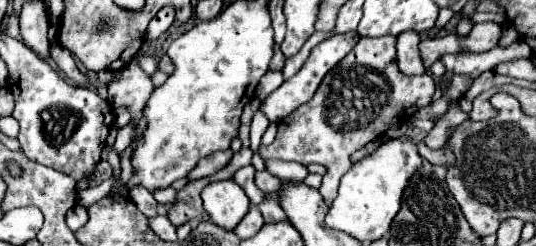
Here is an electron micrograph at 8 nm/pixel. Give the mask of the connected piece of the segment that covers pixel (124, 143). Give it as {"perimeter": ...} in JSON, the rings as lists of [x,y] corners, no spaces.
{"perimeter":[[[129,122],[126,126],[117,133],[117,141],[115,141],[115,145],[113,145],[113,149],[117,151],[117,153],[121,153],[121,151],[125,151],[127,147],[131,144],[131,135],[133,135],[133,124]]]}

